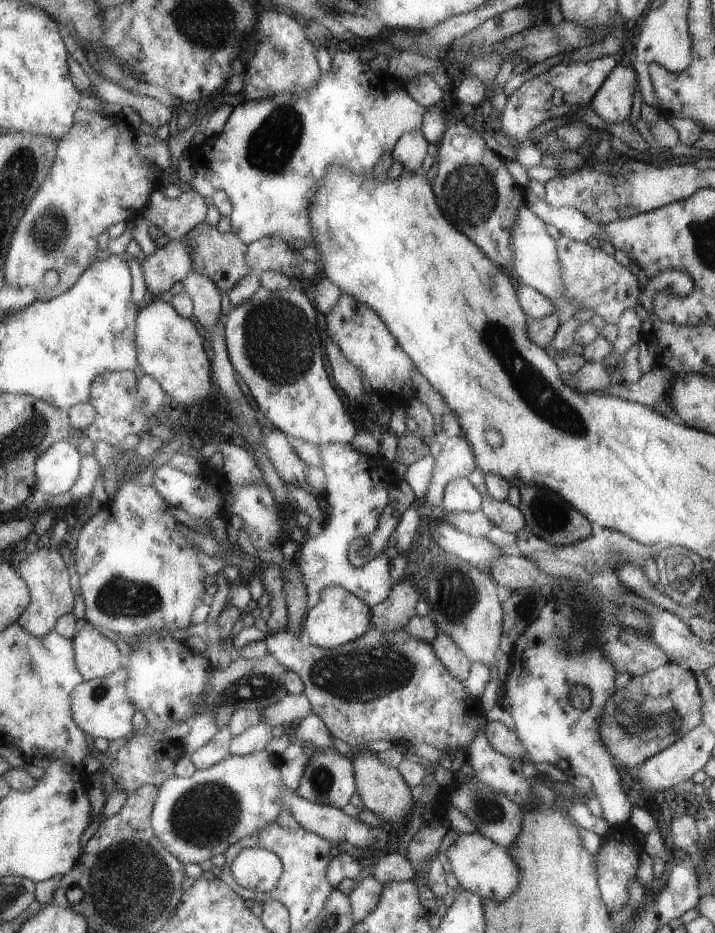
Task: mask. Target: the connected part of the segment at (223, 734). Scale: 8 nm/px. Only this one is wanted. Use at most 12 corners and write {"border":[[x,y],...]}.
{"border":[[227,726],[217,729],[190,754],[194,768],[204,769],[230,754]]}

